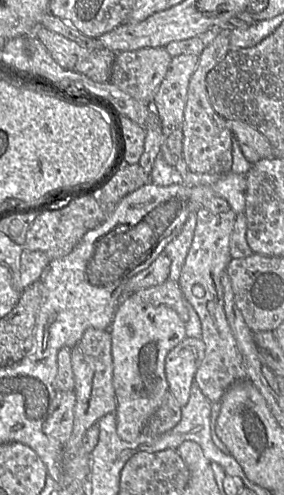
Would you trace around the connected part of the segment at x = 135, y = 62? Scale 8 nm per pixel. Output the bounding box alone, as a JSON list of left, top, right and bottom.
[110,48,172,105]

